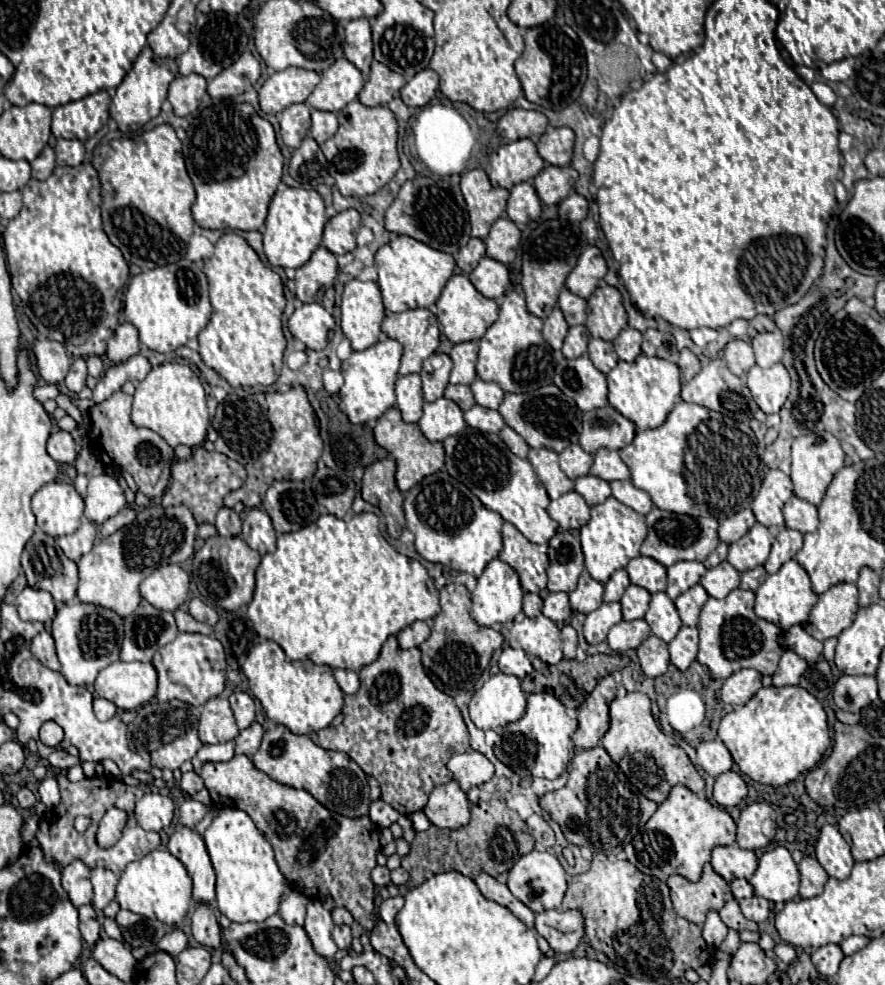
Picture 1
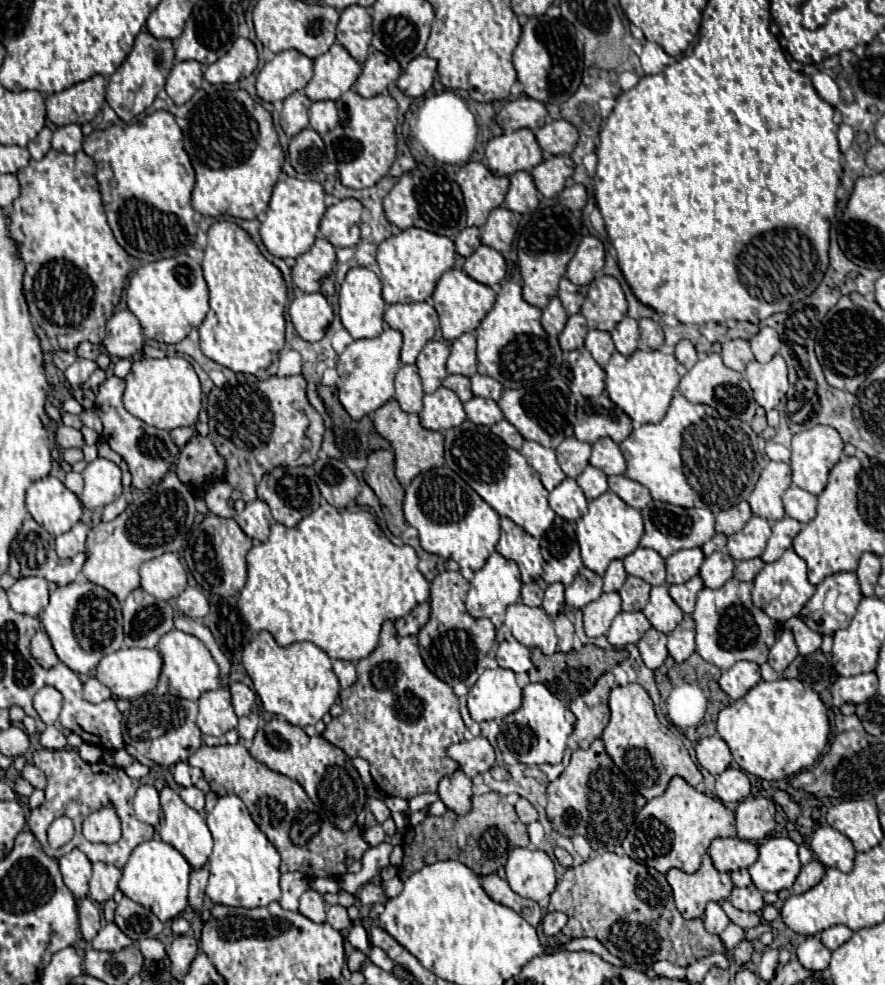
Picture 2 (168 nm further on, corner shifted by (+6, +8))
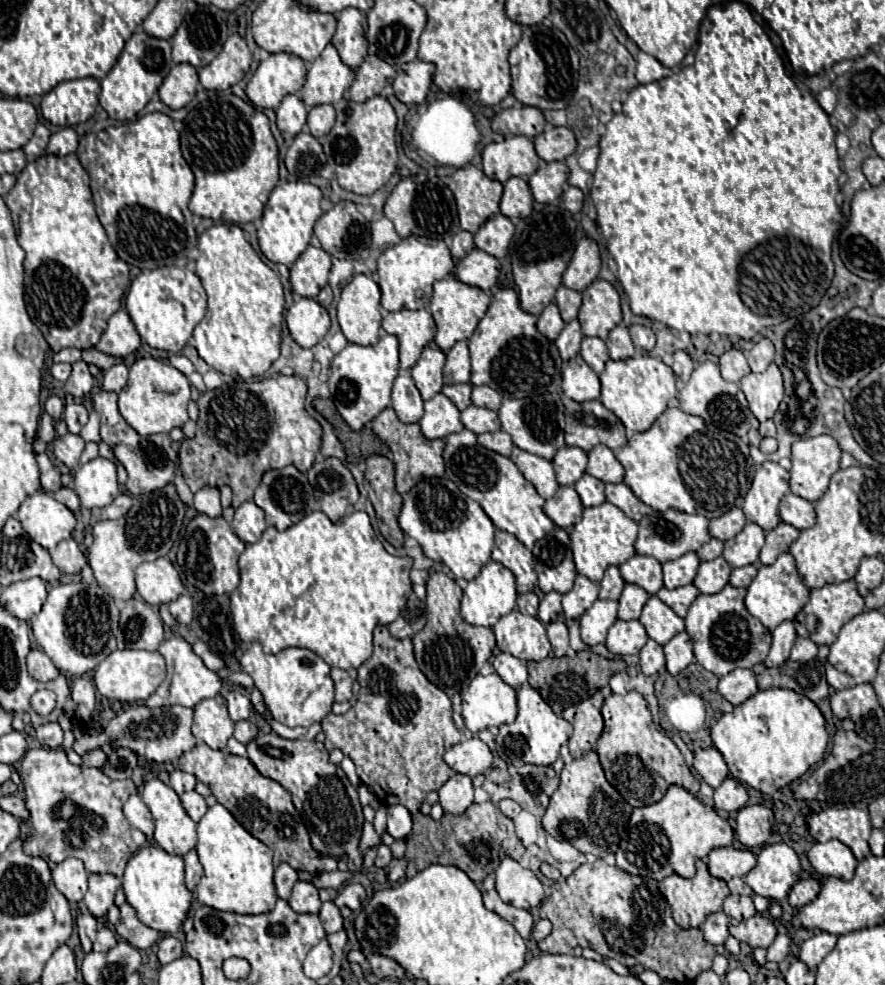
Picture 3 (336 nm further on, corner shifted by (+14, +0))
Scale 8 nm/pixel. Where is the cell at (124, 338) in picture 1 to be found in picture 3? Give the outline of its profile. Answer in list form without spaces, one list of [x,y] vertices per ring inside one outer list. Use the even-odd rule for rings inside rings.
[[[119,309],[107,323],[97,349],[107,355],[131,357],[141,347],[141,337],[125,309]]]

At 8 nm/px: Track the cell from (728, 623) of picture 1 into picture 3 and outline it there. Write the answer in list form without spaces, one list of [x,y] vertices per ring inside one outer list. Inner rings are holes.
[[[725,585],[719,593],[699,595],[685,617],[685,631],[693,639],[697,663],[717,677],[723,677],[737,667],[751,669],[755,663],[765,661],[769,653],[771,633],[745,609],[745,593],[745,589]]]

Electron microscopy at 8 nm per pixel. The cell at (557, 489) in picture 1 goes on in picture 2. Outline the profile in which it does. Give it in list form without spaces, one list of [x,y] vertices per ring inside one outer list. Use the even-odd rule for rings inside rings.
[[[525,441],[521,447],[521,455],[539,473],[541,483],[547,491],[553,491],[565,479],[565,473],[561,471],[553,449],[547,449],[535,441]]]

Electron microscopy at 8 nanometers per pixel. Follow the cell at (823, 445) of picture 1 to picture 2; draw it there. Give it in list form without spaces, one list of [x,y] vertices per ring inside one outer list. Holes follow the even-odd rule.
[[[815,425],[807,431],[795,433],[791,443],[791,461],[789,461],[789,467],[793,471],[793,485],[813,495],[819,495],[825,489],[831,467],[841,459],[841,453],[843,453],[843,441],[839,433],[829,425]]]

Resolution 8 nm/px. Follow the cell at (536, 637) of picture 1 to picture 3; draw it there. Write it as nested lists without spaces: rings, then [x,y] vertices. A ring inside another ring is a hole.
[[[517,609],[501,617],[507,649],[521,661],[543,661],[551,653],[546,627],[537,617],[523,615]]]

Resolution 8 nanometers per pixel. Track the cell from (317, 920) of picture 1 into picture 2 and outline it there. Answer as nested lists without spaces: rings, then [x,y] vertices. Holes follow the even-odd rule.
[[[305,891],[301,895],[301,907],[299,913],[303,913],[307,919],[311,919],[313,923],[325,923],[325,901],[317,891]]]

